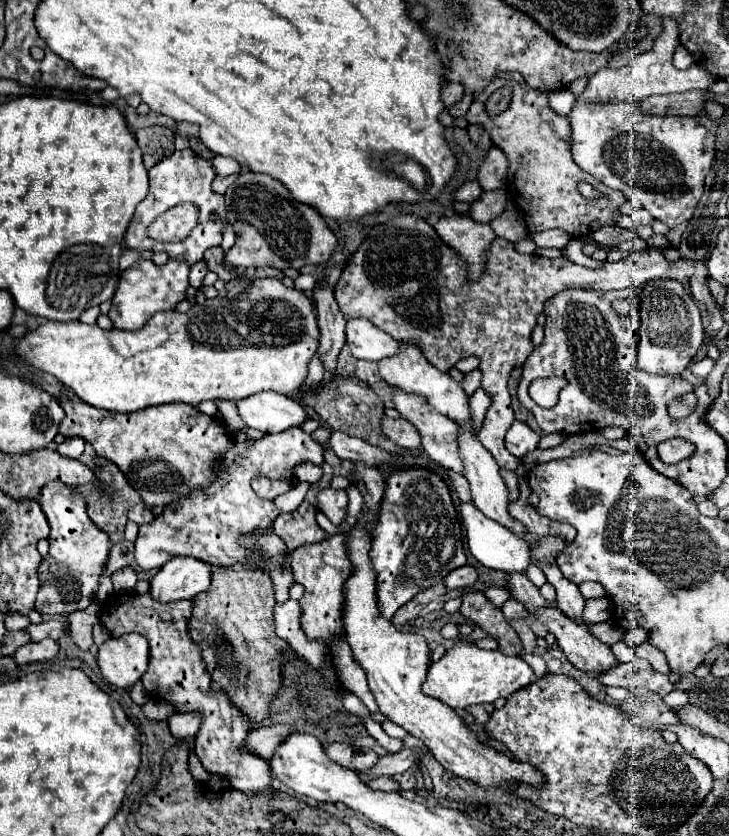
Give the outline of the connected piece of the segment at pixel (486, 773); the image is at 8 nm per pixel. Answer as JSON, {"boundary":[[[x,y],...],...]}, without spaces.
{"boundary":[[[353,526],[349,532],[343,534],[347,536],[347,558],[353,566],[351,578],[343,586],[343,628],[355,662],[367,674],[369,688],[377,700],[379,710],[389,716],[389,720],[405,728],[409,734],[421,738],[443,768],[465,780],[475,782],[485,790],[503,788],[507,792],[513,792],[513,784],[527,784],[531,788],[537,788],[539,784],[543,786],[543,774],[539,774],[535,766],[521,764],[515,758],[491,746],[485,746],[467,726],[467,722],[455,710],[451,710],[451,706],[423,694],[421,684],[429,670],[427,638],[421,634],[403,632],[391,620],[383,618],[377,602],[375,570],[371,568],[369,560],[371,536],[363,526]]]}

